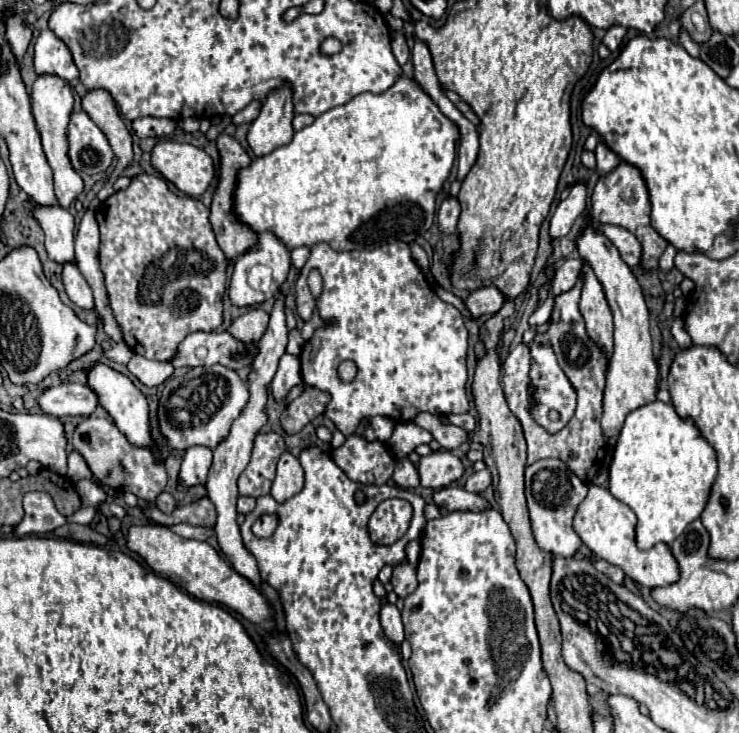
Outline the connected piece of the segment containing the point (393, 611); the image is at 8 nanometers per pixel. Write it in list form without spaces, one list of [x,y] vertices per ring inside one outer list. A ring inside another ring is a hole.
[[[385,603],[385,605],[381,607],[379,617],[381,617],[381,627],[383,627],[383,631],[385,631],[387,639],[399,645],[399,643],[405,639],[399,609],[397,609],[395,605],[391,605],[391,603]]]

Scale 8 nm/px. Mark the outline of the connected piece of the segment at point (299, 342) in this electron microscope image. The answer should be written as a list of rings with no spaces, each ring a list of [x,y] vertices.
[[[295,328],[293,331],[290,331],[288,334],[288,344],[286,347],[286,352],[299,356],[305,345],[305,341],[302,338],[299,329]]]

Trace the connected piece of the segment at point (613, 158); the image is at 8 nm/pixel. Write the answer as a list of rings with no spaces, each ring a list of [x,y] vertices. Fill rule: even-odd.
[[[603,141],[597,143],[595,155],[597,155],[597,171],[599,171],[601,175],[609,173],[609,171],[615,169],[617,163],[619,163],[619,155],[617,155],[615,151],[611,151]]]

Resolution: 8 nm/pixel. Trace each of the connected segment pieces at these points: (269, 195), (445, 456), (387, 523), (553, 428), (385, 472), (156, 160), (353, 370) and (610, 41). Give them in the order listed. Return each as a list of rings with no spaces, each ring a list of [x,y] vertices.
[[[399,75],[397,81],[383,93],[375,95],[375,93],[359,93],[357,97],[353,97],[351,101],[347,101],[345,105],[337,105],[325,113],[321,113],[319,117],[315,117],[313,125],[303,127],[301,131],[295,133],[293,141],[277,147],[275,151],[271,151],[265,157],[257,157],[251,167],[239,171],[239,179],[237,179],[237,187],[235,187],[235,213],[239,215],[239,221],[247,223],[255,233],[261,231],[271,231],[275,233],[289,249],[295,247],[313,247],[315,243],[329,243],[331,249],[335,251],[351,251],[351,249],[375,249],[387,243],[395,243],[395,241],[405,241],[411,243],[415,241],[419,235],[423,235],[434,223],[436,213],[436,199],[439,189],[443,187],[445,179],[451,173],[453,161],[455,161],[455,145],[457,145],[457,125],[453,125],[453,121],[449,121],[449,117],[445,117],[437,103],[433,103],[433,99],[421,89],[421,85],[417,85],[415,79],[409,79],[405,75]]]
[[[439,449],[439,451],[419,459],[417,471],[421,477],[421,487],[437,491],[437,489],[449,487],[453,481],[457,481],[463,475],[463,465],[461,465],[459,457],[455,457],[451,451]]]
[[[387,499],[377,505],[369,519],[369,535],[377,545],[393,545],[399,541],[411,521],[411,505],[403,499]]]
[[[531,341],[527,347],[529,347],[529,355],[531,355],[531,369],[529,369],[529,379],[531,379],[531,383],[529,383],[529,399],[531,399],[529,411],[531,411],[531,417],[547,433],[557,433],[571,421],[571,417],[575,413],[575,405],[577,405],[577,393],[575,393],[571,381],[567,379],[567,375],[561,371],[549,343],[539,345],[539,343]]]
[[[353,435],[339,449],[333,449],[331,457],[349,479],[363,485],[385,485],[395,469],[395,459],[385,443],[369,443]]]
[[[161,141],[153,149],[153,167],[189,197],[199,197],[215,179],[211,155],[189,143]]]
[[[343,361],[343,363],[339,365],[339,379],[341,379],[343,383],[353,381],[355,375],[357,375],[357,367],[355,367],[353,361]]]
[[[613,25],[611,29],[607,29],[607,33],[605,33],[605,37],[603,37],[605,47],[611,49],[611,51],[617,51],[617,49],[621,47],[621,43],[623,43],[625,31],[627,31],[627,29],[625,29],[625,27],[619,27],[619,25]]]

